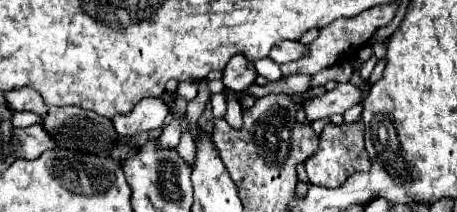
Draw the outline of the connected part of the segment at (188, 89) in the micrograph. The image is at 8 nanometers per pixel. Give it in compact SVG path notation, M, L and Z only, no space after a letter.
M181 81L179 89L171 93L171 99L177 100L179 97L185 101L195 99L197 97L197 85L199 85L199 81Z

